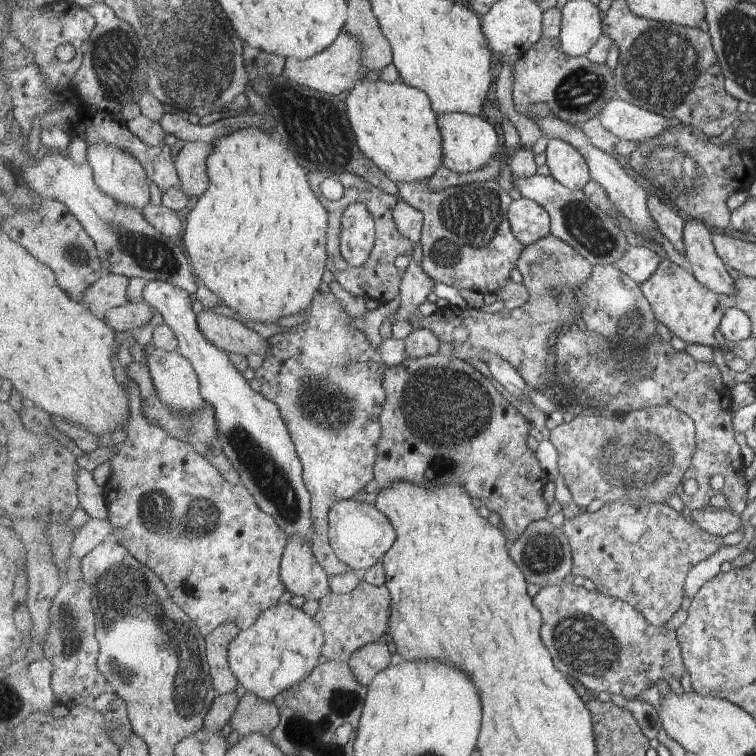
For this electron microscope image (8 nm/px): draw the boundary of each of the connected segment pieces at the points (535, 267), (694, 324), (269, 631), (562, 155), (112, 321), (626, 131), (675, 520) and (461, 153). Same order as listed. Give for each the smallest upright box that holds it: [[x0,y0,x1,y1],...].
[[413,233,594,392],[640,258,725,346],[228,602,326,701],[545,139,591,191],[105,300,154,333],[599,98,685,141],[563,500,723,627],[439,113,503,172]]

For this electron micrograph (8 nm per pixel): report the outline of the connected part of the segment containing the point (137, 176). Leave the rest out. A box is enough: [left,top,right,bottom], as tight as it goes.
[87,143,151,210]

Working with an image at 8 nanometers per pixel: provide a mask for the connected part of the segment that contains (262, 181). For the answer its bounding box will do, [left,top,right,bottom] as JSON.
[181,127,330,323]

